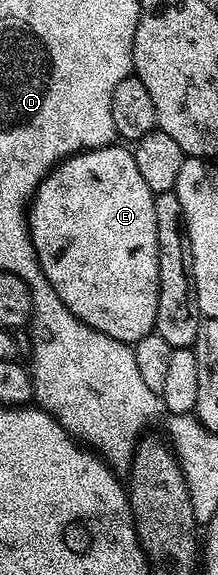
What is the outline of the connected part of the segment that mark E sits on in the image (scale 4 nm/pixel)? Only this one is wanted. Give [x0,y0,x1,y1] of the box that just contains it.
[27,144,159,343]

